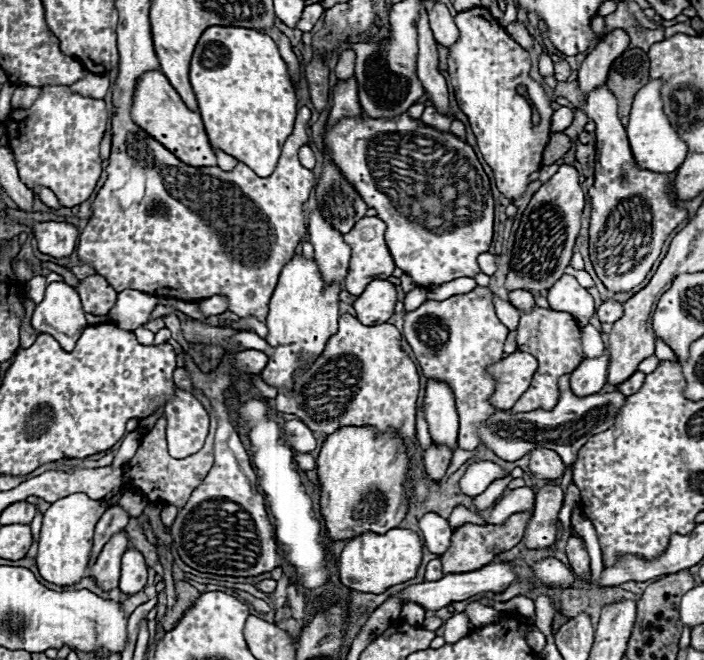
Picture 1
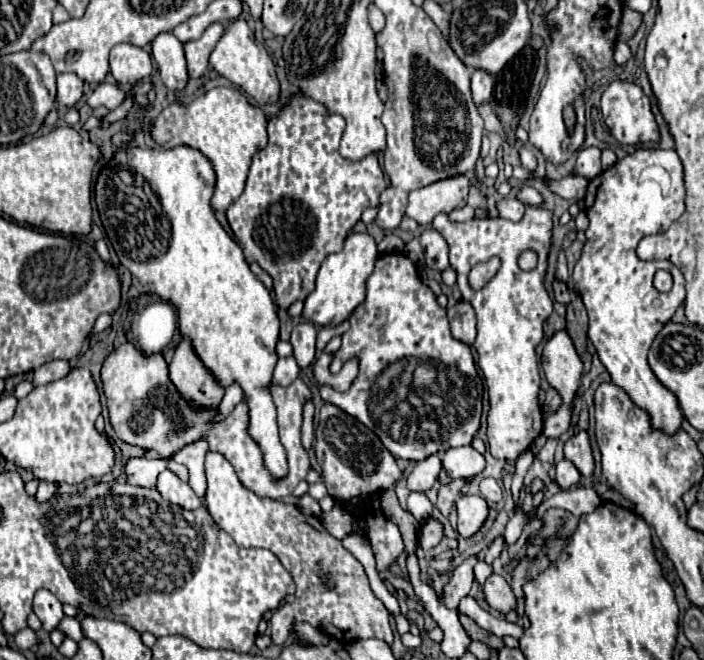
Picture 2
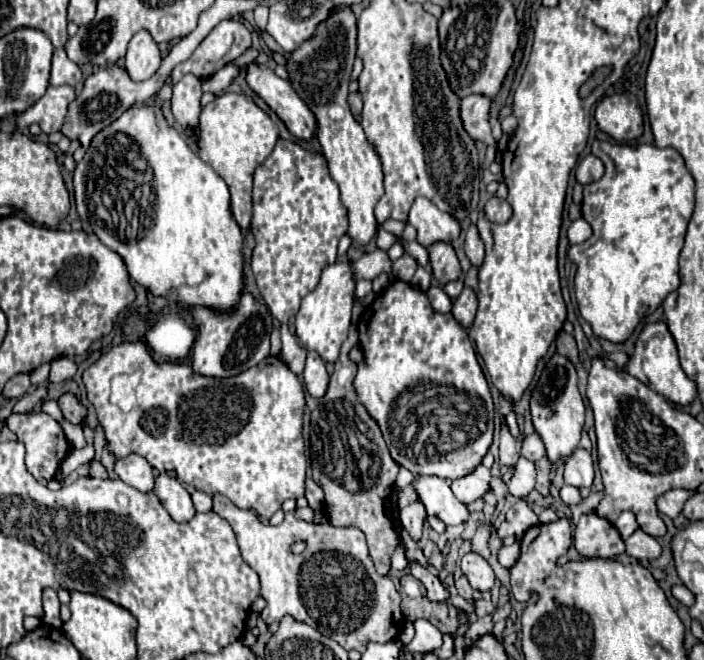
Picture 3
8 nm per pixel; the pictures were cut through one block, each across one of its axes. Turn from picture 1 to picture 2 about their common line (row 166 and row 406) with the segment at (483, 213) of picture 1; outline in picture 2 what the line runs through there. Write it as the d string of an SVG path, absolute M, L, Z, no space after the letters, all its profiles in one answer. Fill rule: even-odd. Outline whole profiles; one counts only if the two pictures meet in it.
M404 254L378 256L374 272L370 274L366 286L368 286L366 300L350 316L350 330L342 336L342 348L336 352L336 356L330 364L330 372L338 374L342 364L348 358L358 356L360 358L358 378L354 380L354 384L348 392L336 392L332 386L320 386L322 400L342 408L350 416L354 416L362 424L366 424L382 440L382 444L392 452L394 458L420 462L422 458L428 458L430 454L438 454L438 452L444 452L444 450L456 448L456 446L468 446L480 428L482 392L484 390L482 390L482 382L480 382L478 370L474 366L470 348L466 344L454 340L450 334L446 308L438 306L434 292L422 284L416 266ZM418 360L438 362L438 370L442 370L442 374L438 374L438 378L440 378L438 392L434 392L438 382L428 384L428 380L424 380L426 372L418 372L418 374L414 372ZM408 394L412 394L412 396L424 394L426 398L404 398Z

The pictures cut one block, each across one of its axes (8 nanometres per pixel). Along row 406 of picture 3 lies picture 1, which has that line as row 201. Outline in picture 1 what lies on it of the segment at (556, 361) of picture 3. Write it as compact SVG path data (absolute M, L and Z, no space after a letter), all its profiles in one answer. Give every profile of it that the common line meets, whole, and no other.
M562 164L558 172L540 186L524 210L516 232L510 270L504 282L506 290L526 290L532 294L550 290L562 276L574 254L574 244L580 232L580 216L584 210L584 194L580 190L578 172L570 164Z

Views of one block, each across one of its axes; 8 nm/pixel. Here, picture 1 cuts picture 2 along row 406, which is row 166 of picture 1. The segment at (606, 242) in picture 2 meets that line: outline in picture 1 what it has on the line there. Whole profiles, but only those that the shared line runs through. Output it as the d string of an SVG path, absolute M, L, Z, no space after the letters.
M650 80L636 94L632 110L630 110L630 122L626 126L626 132L628 132L632 154L634 154L640 168L670 174L670 172L676 172L682 166L682 162L684 162L684 158L688 154L688 146L678 136L678 132L672 128L668 116L664 114L662 86L664 86L664 80Z

